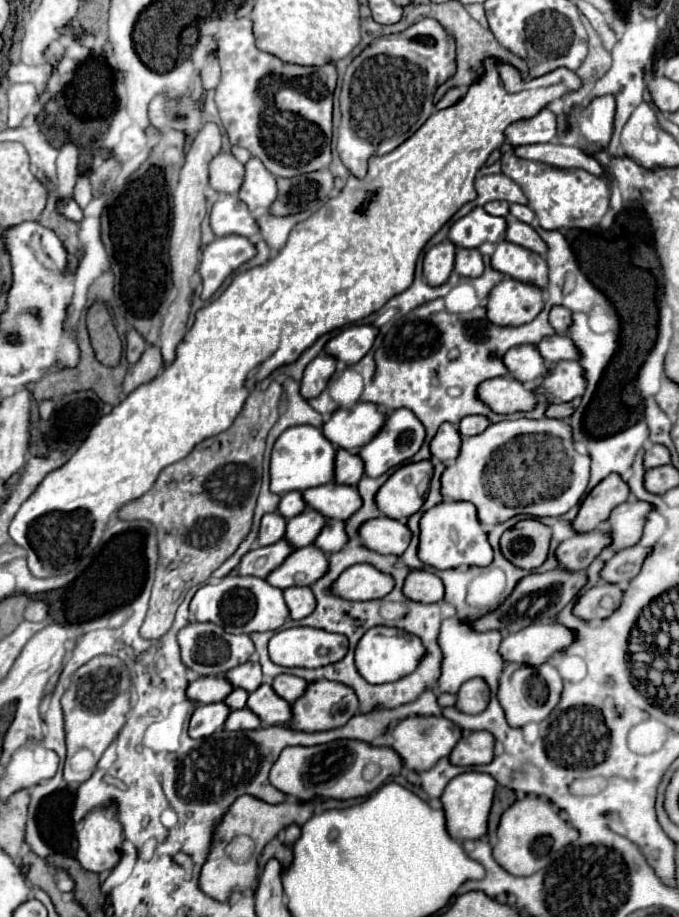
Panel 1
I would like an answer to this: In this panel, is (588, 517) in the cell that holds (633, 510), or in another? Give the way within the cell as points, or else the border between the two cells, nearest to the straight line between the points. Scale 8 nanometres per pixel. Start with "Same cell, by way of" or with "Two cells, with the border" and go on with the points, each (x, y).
Two cells, with the border (606, 524), (613, 509), (632, 498)

